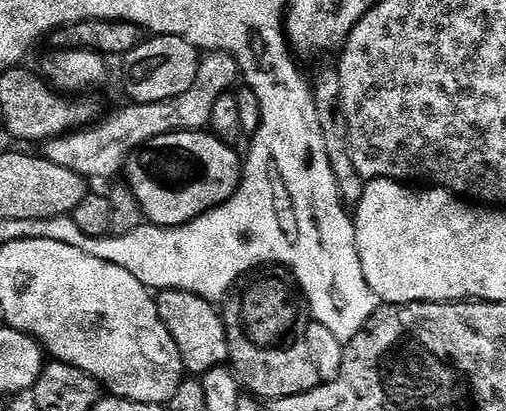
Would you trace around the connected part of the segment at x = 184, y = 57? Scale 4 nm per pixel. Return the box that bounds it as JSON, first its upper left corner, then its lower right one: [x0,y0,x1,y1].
[122,34,201,104]

